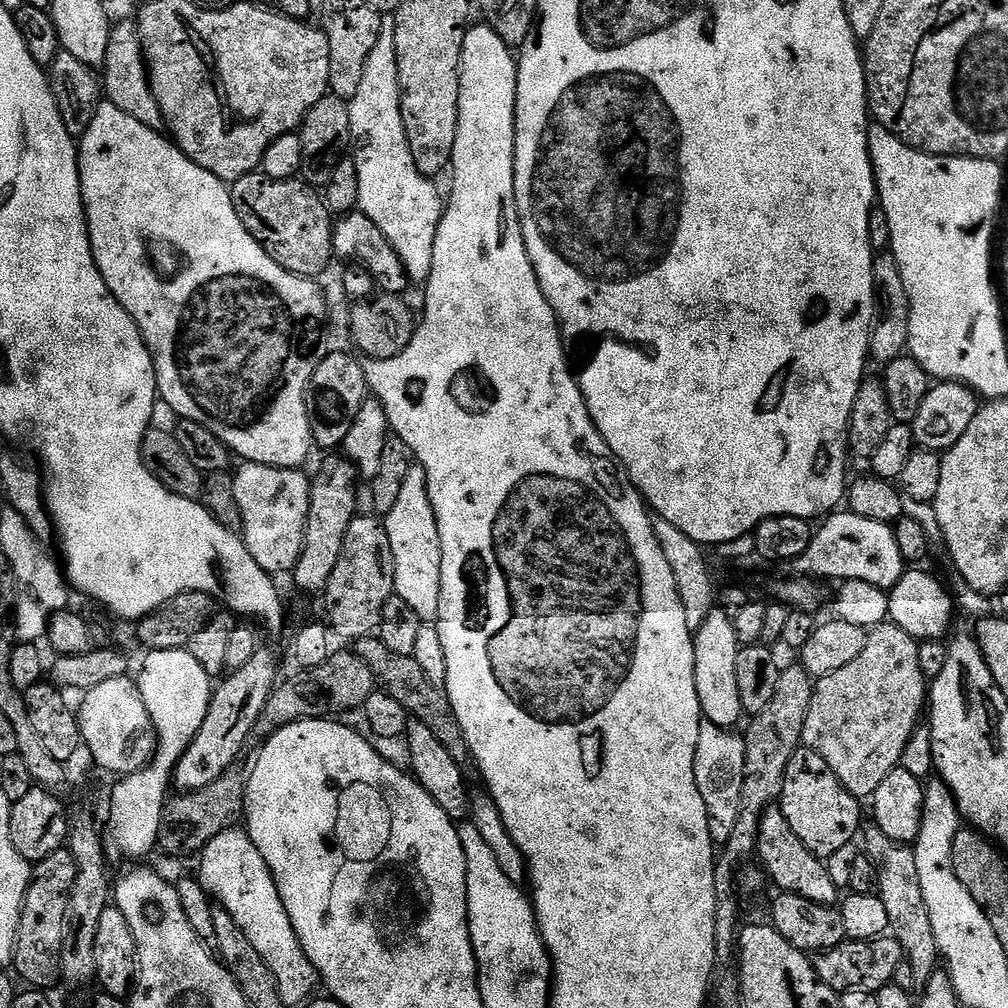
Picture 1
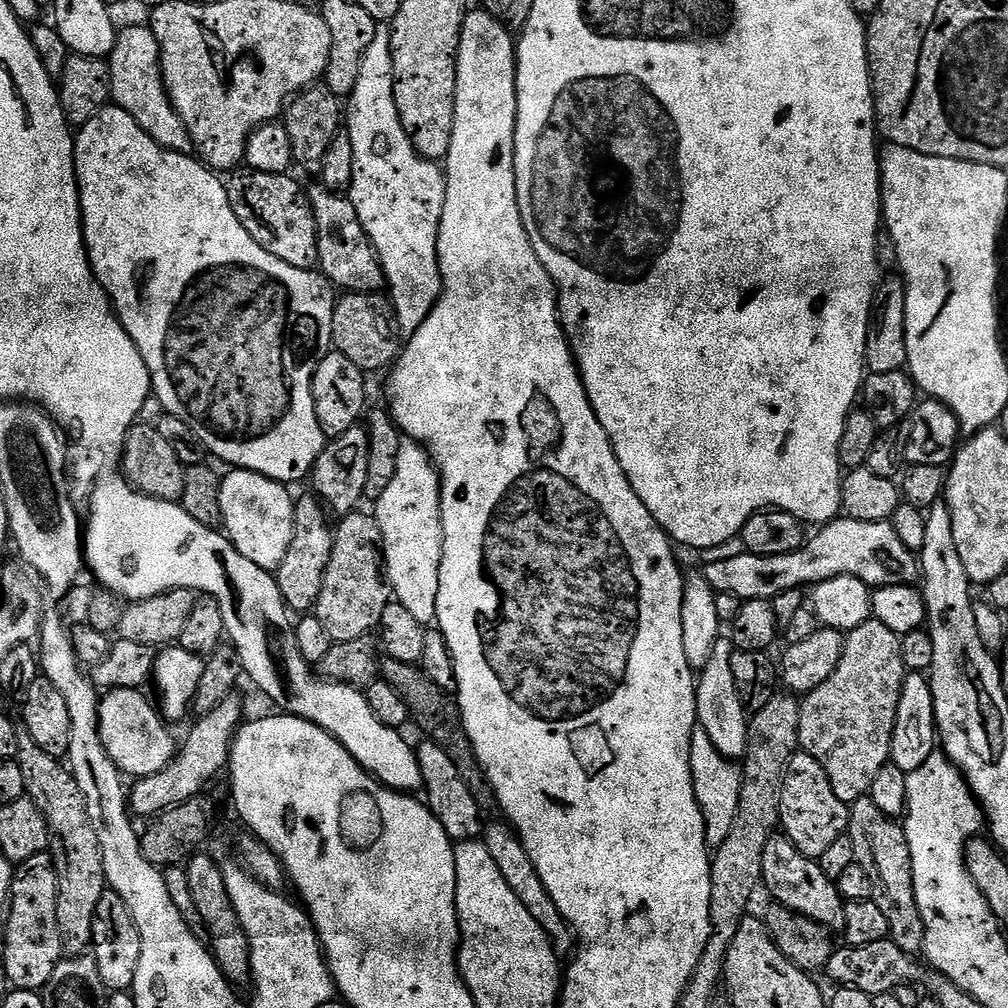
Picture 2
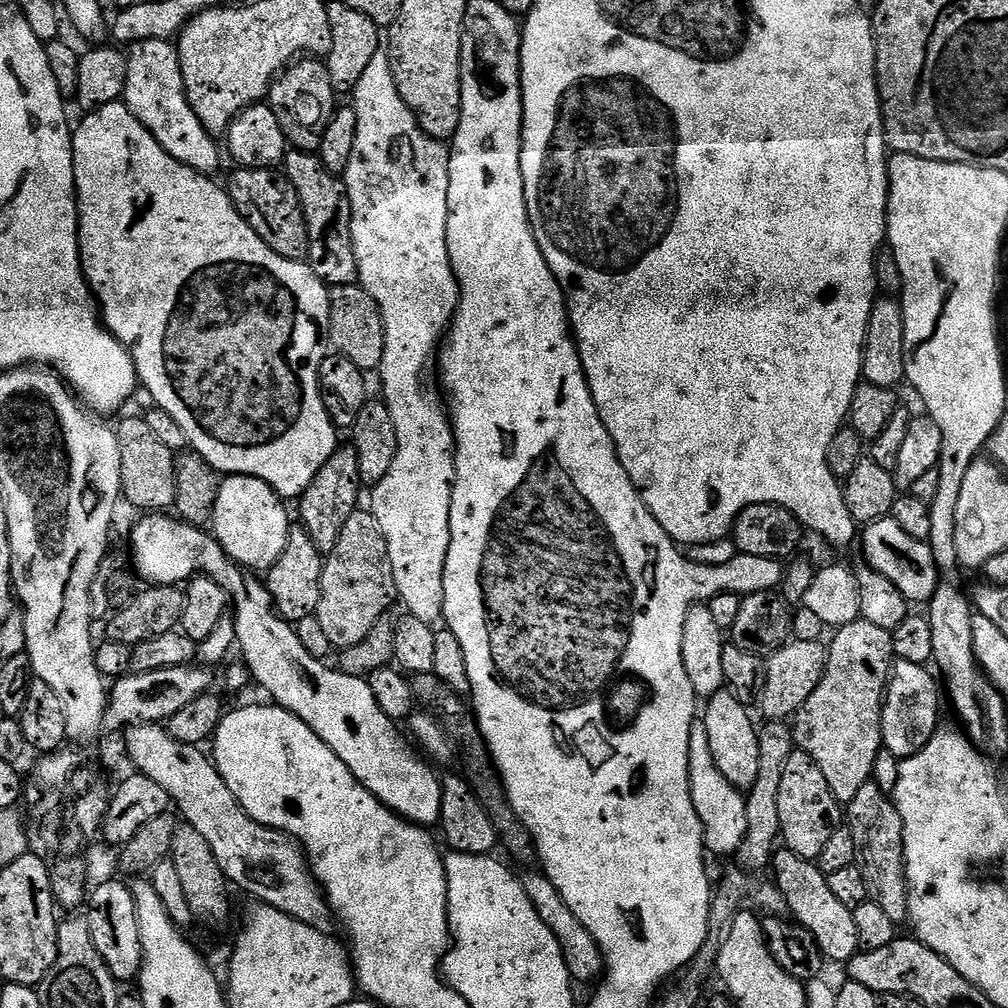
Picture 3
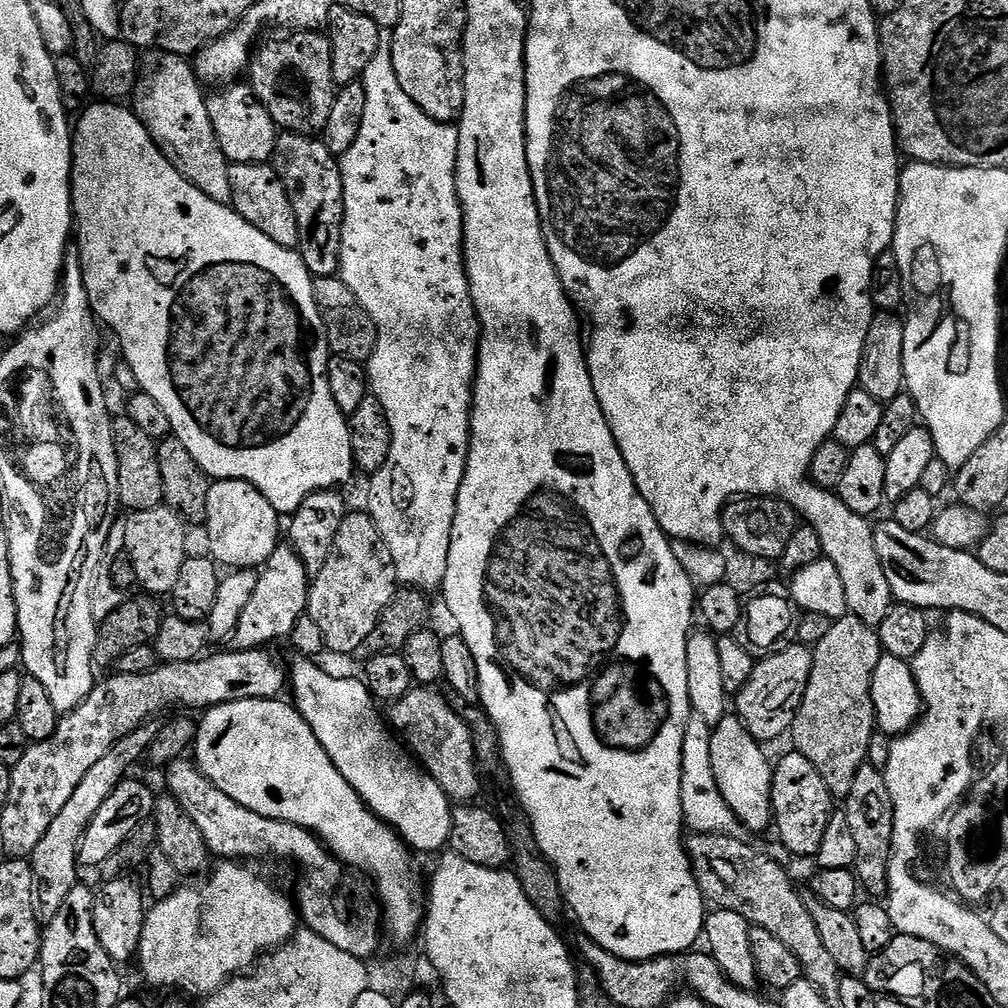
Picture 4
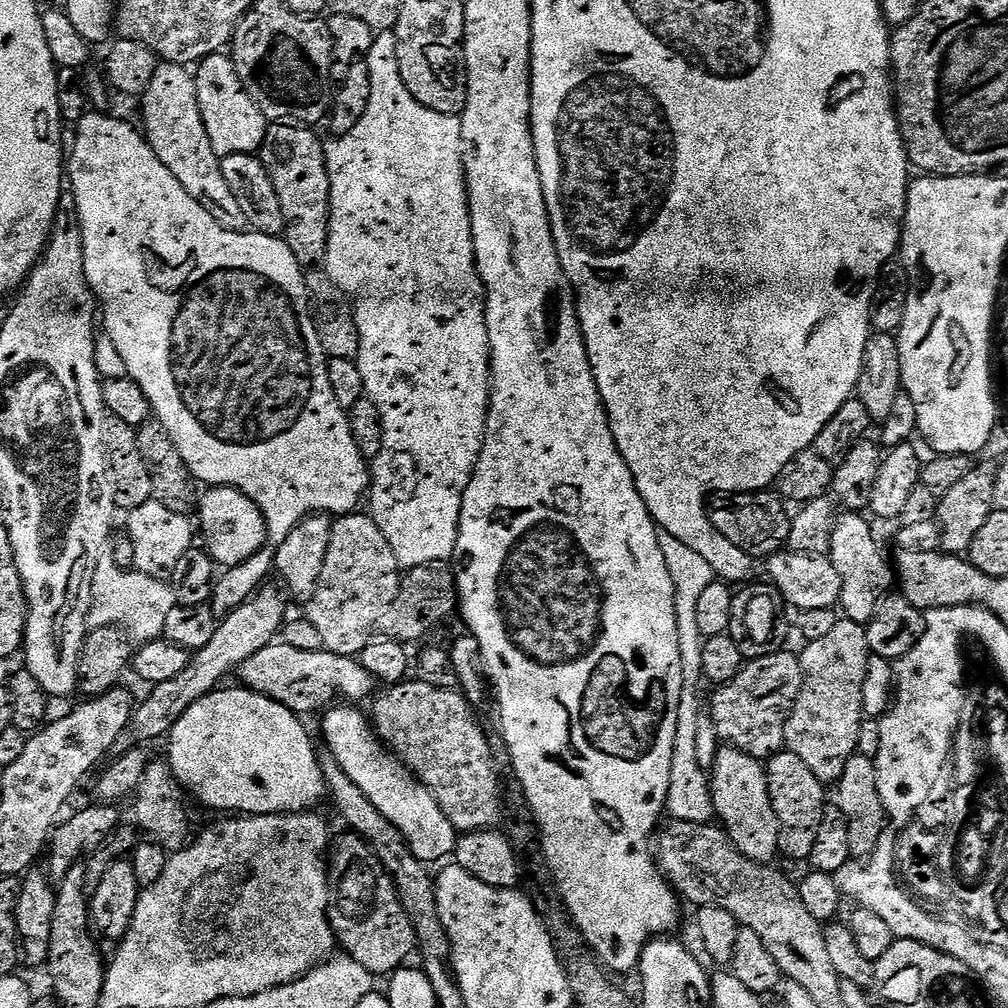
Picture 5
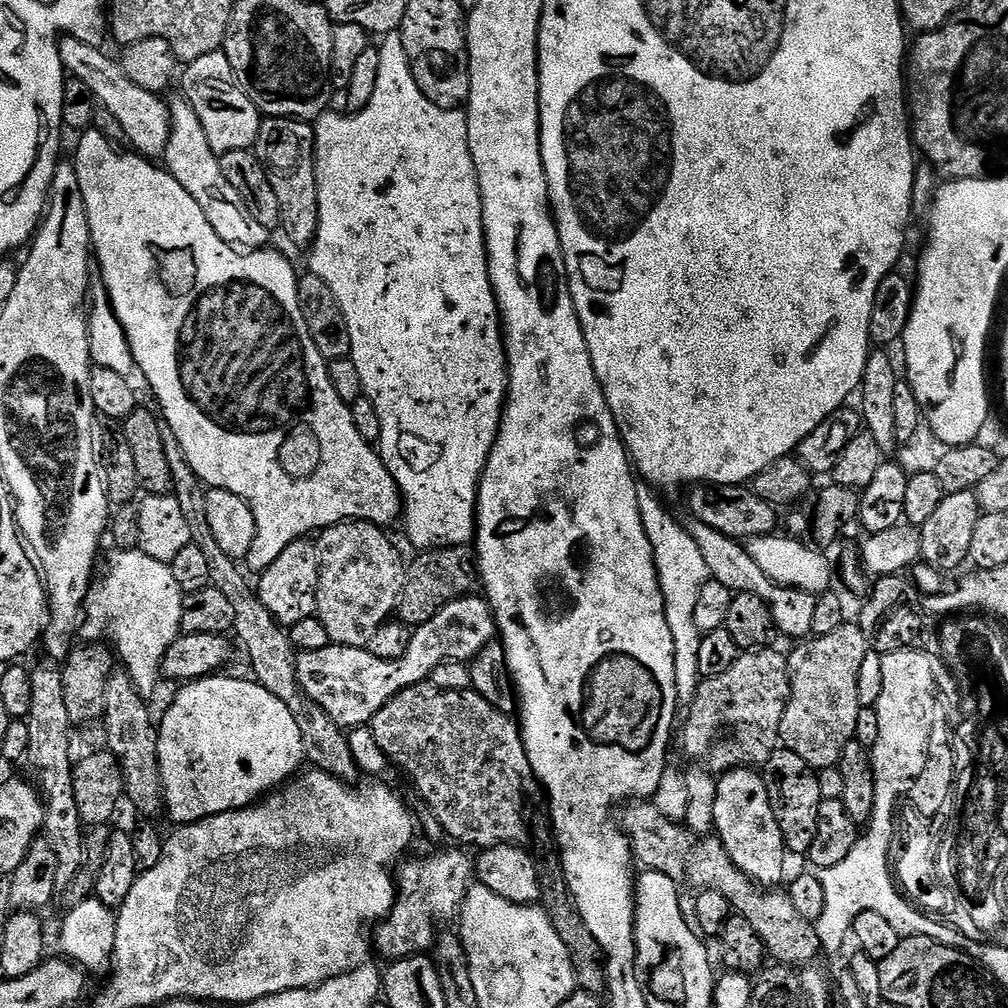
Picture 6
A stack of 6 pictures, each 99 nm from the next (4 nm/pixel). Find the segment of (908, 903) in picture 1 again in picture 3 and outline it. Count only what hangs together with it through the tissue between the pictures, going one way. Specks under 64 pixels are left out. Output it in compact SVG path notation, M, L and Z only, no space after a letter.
M869 782L854 794L854 798L846 805L846 827L850 835L854 837L856 847L855 866L862 870L862 878L866 881L866 890L869 900L874 901L882 910L886 910L887 916L898 926L903 925L908 918L908 879L904 869L904 823L902 814L898 814L893 797L875 784Z

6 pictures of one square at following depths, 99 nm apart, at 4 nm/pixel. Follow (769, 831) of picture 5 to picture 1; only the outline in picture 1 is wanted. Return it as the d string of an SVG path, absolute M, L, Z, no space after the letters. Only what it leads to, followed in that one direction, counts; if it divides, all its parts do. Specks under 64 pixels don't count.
M719 610L712 612L710 618L706 618L706 622L694 634L694 686L698 690L700 715L703 719L714 722L714 726L719 728L735 729L737 727L735 724L745 719L742 697L738 694L738 678L734 678L734 669L738 667L741 647L738 634L734 634L734 622L725 612Z

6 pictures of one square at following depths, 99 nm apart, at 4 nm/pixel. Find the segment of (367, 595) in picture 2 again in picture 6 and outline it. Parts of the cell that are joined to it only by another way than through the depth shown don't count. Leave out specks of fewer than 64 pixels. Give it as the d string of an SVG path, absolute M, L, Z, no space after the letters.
M341 520L338 524L331 524L329 528L323 529L319 533L318 547L320 549L320 585L318 586L318 602L316 603L316 616L326 626L326 634L333 644L341 644L347 648L367 648L370 638L374 635L374 630L378 626L387 624L390 617L395 613L396 606L400 602L400 595L404 589L404 573L406 571L405 557L400 557L398 549L392 545L392 540L387 536L385 529L379 524L371 524L369 520Z

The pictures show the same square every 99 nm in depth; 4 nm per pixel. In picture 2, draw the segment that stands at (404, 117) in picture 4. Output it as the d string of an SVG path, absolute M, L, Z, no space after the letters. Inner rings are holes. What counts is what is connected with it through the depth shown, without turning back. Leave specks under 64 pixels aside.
M377 27L374 42L370 42L370 50L362 58L362 70L358 70L358 86L354 86L346 104L346 131L354 145L352 187L346 196L358 210L358 218L380 259L399 331L411 334L426 322L444 290L436 243L444 209L446 172L437 161L422 159L406 130L402 130L392 97L391 37L391 27ZM407 438L401 439L398 450L398 470L384 493L374 501L374 515L384 539L384 567L388 570L388 583L394 600L410 610L413 617L425 626L436 624L438 610L438 574L444 553L444 531L440 513L440 473L428 449Z

